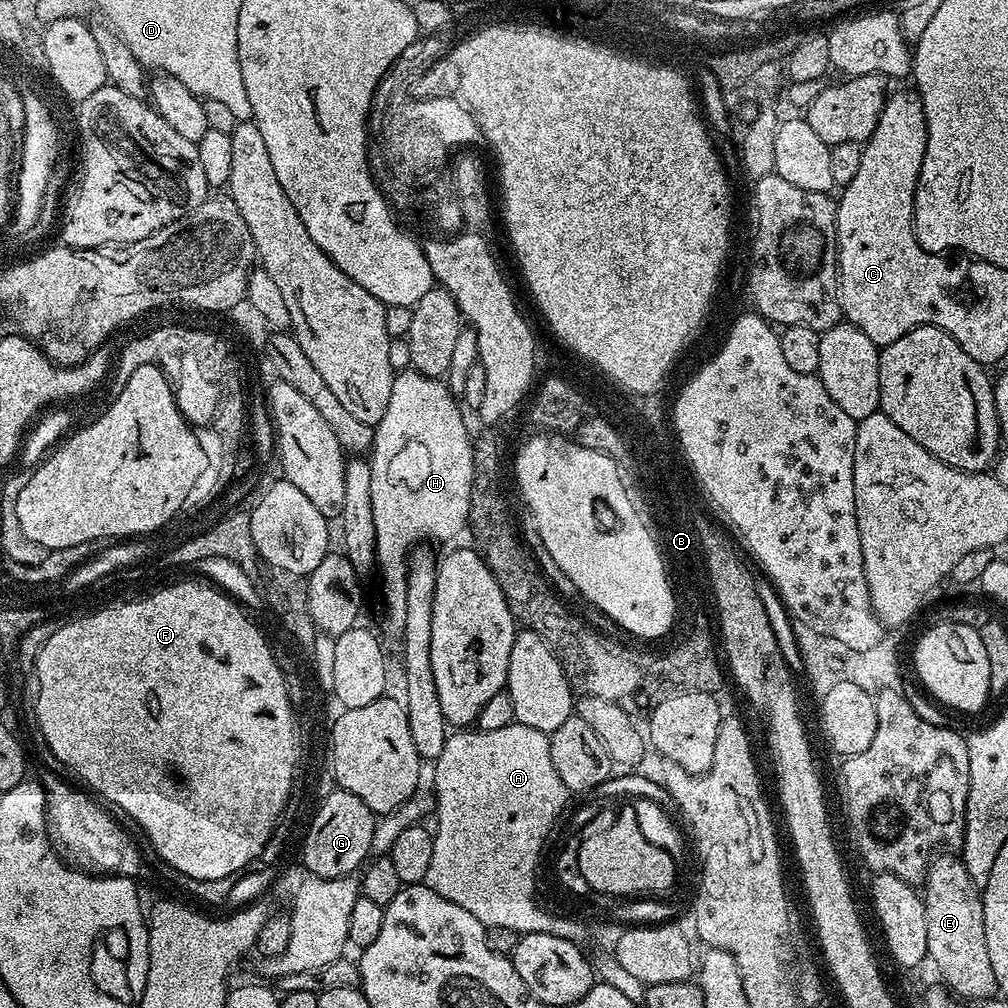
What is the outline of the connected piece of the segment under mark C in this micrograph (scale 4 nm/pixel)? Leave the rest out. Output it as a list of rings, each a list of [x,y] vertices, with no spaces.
[[[900,88],[885,99],[878,126],[874,126],[874,134],[863,141],[860,149],[862,162],[858,165],[858,171],[848,184],[843,185],[841,192],[844,193],[836,200],[836,267],[840,311],[847,323],[862,330],[862,334],[866,334],[866,338],[878,346],[894,342],[902,338],[902,334],[929,324],[950,334],[954,342],[965,350],[968,344],[972,344],[972,336],[976,336],[976,344],[980,344],[980,328],[976,328],[980,320],[1000,320],[1004,288],[1000,288],[992,276],[980,276],[980,290],[974,294],[976,304],[964,304],[964,300],[957,295],[950,308],[950,293],[959,289],[960,272],[951,268],[943,255],[922,250],[916,240],[912,207],[928,135],[920,93],[908,88]]]

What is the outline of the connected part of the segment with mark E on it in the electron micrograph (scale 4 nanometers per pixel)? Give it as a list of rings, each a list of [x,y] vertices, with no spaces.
[[[938,854],[928,864],[928,872],[922,881],[922,899],[926,914],[926,946],[928,960],[941,976],[943,987],[963,1001],[991,1000],[997,995],[994,966],[990,966],[990,950],[986,950],[986,922],[981,889],[966,874],[963,859],[956,854]]]

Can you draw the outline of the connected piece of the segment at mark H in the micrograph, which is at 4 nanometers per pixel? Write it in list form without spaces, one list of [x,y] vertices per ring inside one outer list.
[[[400,370],[396,372],[396,381],[390,390],[390,406],[386,406],[386,414],[382,414],[380,423],[375,425],[376,437],[370,453],[370,502],[374,502],[376,568],[380,572],[388,624],[396,634],[403,633],[406,622],[408,567],[414,549],[421,542],[448,540],[468,528],[474,478],[474,440],[471,435],[468,437],[463,414],[457,397],[443,379],[424,376],[415,370]]]

